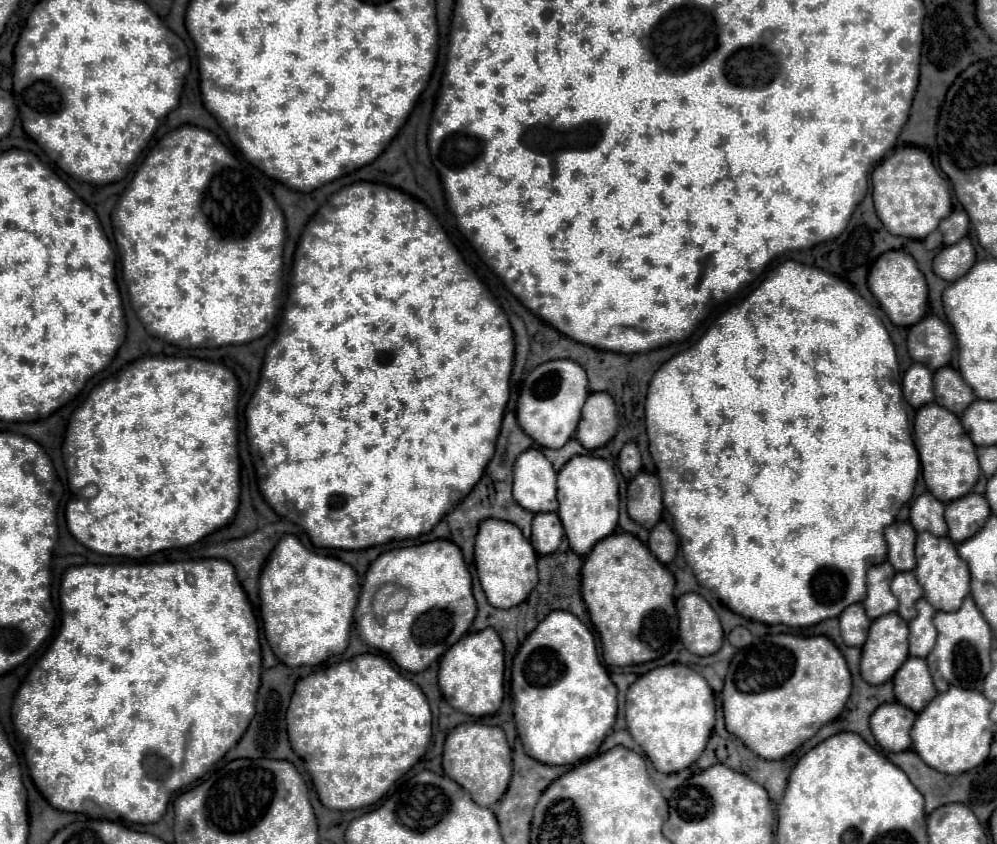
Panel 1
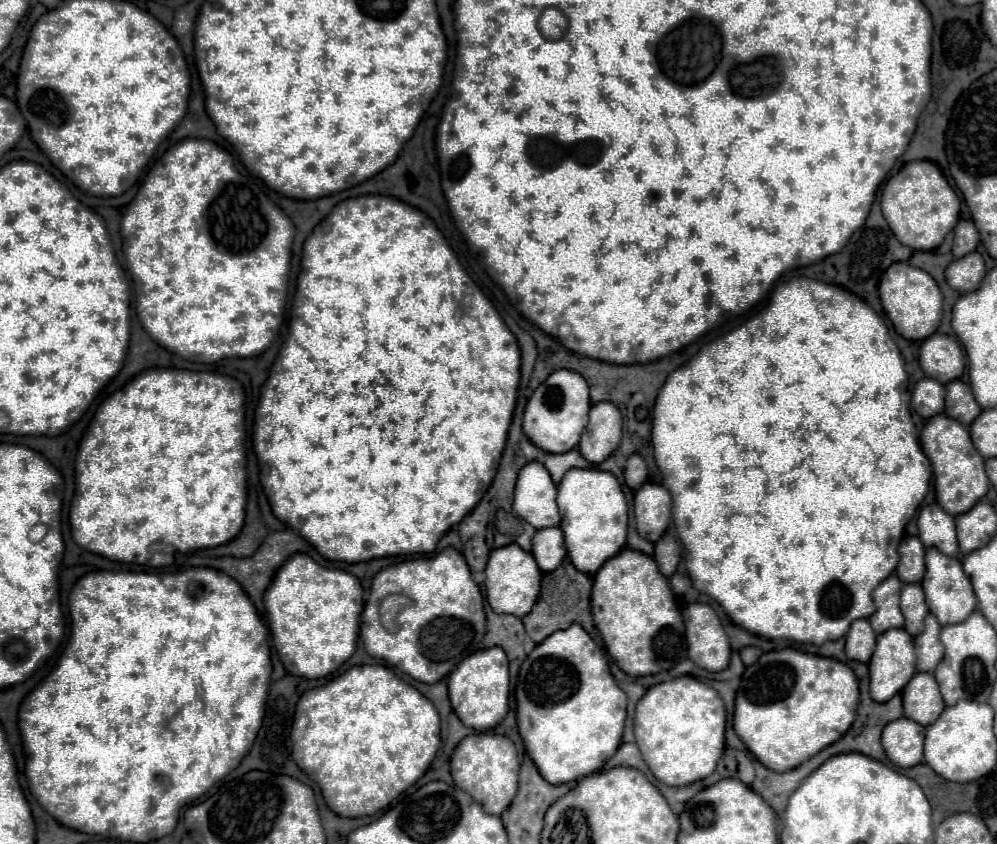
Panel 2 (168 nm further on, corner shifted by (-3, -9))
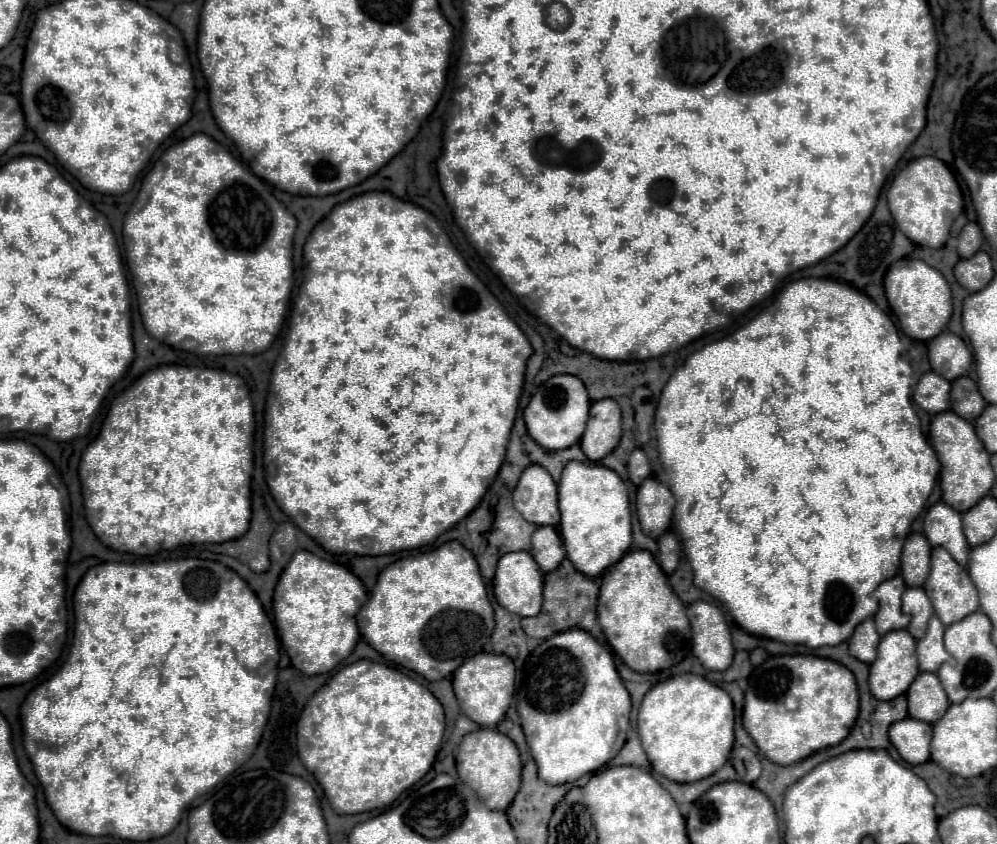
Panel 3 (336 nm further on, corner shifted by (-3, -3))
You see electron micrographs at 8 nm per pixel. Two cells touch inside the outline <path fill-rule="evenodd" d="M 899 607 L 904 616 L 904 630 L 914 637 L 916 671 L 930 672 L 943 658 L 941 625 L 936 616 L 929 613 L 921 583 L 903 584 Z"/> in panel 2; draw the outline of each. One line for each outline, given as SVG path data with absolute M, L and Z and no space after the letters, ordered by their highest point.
M921 583L903 584L899 597L899 607L904 616L904 630L913 637L921 634L929 609L926 605Z
M927 614L922 633L914 637L916 671L933 673L937 668L945 651L940 641L940 631L941 625L936 616Z

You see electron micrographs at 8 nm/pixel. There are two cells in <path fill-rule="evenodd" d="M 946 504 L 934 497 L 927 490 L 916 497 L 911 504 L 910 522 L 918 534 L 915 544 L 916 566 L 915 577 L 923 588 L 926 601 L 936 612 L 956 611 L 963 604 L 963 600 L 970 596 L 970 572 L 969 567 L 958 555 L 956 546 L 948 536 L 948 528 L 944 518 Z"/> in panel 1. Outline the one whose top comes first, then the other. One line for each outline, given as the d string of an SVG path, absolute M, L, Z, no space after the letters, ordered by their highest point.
M927 490L916 497L911 504L910 522L915 532L930 532L934 536L948 536L948 528L944 518L946 504L934 497Z
M920 532L916 538L915 554L914 574L923 588L923 598L936 612L950 612L960 608L963 600L970 596L970 572L966 561L959 557L952 541L947 537L934 536L930 532Z

